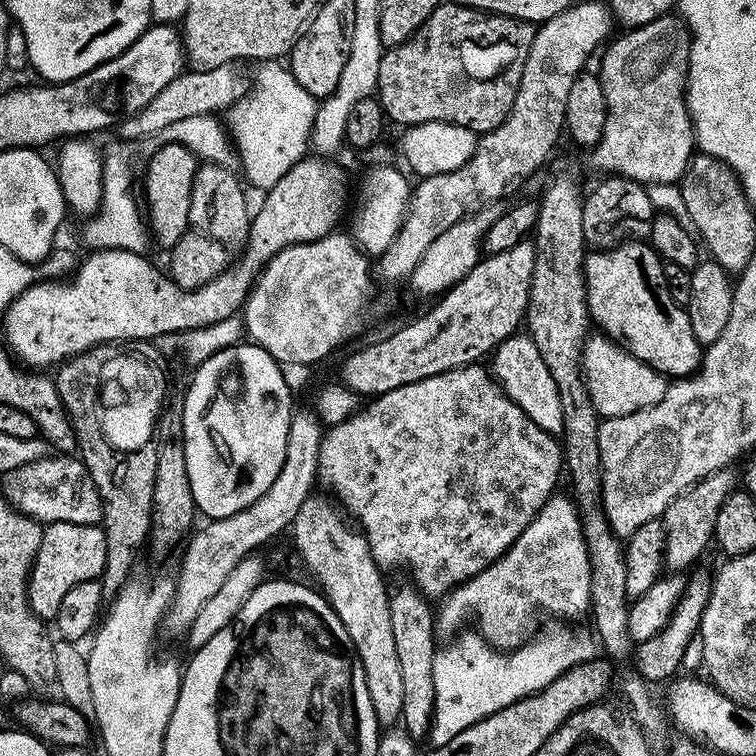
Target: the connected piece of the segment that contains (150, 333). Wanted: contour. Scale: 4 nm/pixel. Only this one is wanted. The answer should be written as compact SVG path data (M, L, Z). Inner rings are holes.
M303 158L293 167L282 175L282 178L278 179L278 182L266 192L264 201L260 204L260 209L255 209L254 215L251 217L248 225L248 242L242 249L242 255L240 261L237 262L236 268L229 266L220 272L212 281L206 286L195 290L185 290L177 286L172 279L170 279L163 271L160 272L147 260L147 255L139 252L128 252L126 249L106 249L104 251L93 251L92 256L88 256L85 260L79 261L78 267L69 275L67 278L57 278L54 280L46 280L43 282L37 282L32 284L24 293L20 295L17 300L12 301L12 305L8 307L8 313L2 318L2 324L4 324L4 336L7 347L10 349L13 357L21 365L27 366L32 370L48 370L53 366L59 366L65 361L68 361L73 356L82 355L83 352L91 350L91 348L98 347L100 345L115 345L115 340L150 340L146 342L155 341L161 336L171 336L173 334L183 334L190 328L205 328L211 324L217 324L222 322L226 318L237 315L245 307L246 301L252 291L253 284L256 283L256 277L263 272L265 266L280 253L283 248L289 248L295 244L309 244L315 240L320 240L323 236L331 236L333 232L337 231L338 225L336 224L340 220L340 215L344 212L344 202L346 200L346 184L344 182L344 172L336 164L327 164L329 162L324 158L314 158L316 160L310 160L310 158Z

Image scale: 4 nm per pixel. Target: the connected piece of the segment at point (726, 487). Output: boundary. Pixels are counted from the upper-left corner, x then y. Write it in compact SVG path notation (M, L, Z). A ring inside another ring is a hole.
M717 474L708 476L700 481L695 488L688 489L685 495L680 496L670 509L672 521L666 524L666 539L664 542L664 563L669 569L684 570L691 569L696 559L704 552L707 544L711 545L716 531L716 519L718 510L723 508L728 496L732 492L732 487L737 487L738 480L729 474ZM728 496L728 497L727 497Z

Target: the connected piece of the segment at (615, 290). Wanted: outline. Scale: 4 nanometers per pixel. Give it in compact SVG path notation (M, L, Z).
M621 242L613 248L592 250L584 257L583 274L588 297L588 315L601 333L615 340L631 356L649 364L655 372L665 378L691 376L699 369L702 346L694 338L685 305L670 294L664 277L665 261L648 242Z

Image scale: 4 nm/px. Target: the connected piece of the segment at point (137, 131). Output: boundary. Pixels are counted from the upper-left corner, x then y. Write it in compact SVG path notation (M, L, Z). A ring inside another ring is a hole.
M223 64L209 72L195 70L181 72L174 82L170 82L170 86L166 86L166 90L162 90L162 94L158 94L158 98L154 98L141 112L125 115L115 125L114 132L124 140L139 142L148 136L158 135L160 130L173 125L180 118L223 113L249 95L249 77L244 77L238 69L236 64Z

